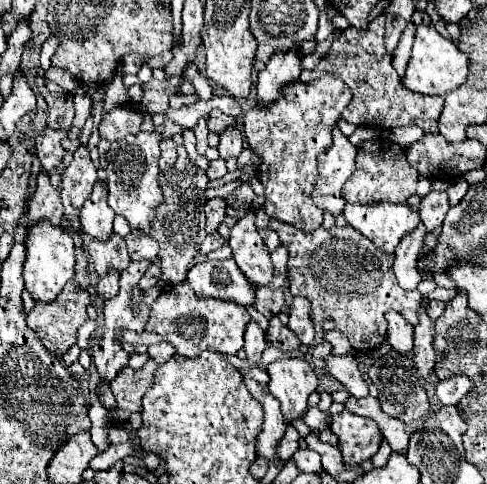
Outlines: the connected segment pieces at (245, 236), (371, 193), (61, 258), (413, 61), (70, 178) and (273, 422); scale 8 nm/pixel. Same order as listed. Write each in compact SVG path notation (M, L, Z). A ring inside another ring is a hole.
M249 211L237 225L231 229L231 237L227 245L233 251L233 259L241 273L253 283L255 289L271 283L273 279L273 263L269 257L269 249L257 233L255 215Z
M369 139L363 141L357 149L359 149L357 169L343 187L343 197L347 199L347 203L361 203L361 205L371 205L377 201L405 203L415 193L419 173L413 165L409 165L403 147L385 139Z
M37 221L27 231L25 247L27 257L23 263L23 279L27 291L37 301L55 301L65 283L75 275L75 247L71 235L67 235L61 227L51 225L51 221Z
M419 25L415 33L415 43L413 43L413 53L405 71L405 77L401 79L403 87L423 93L423 95L445 95L453 89L457 89L465 77L467 77L467 55L463 55L457 45L445 37L441 37L435 27L431 25Z
M79 145L73 153L73 161L65 171L61 173L63 189L61 189L61 201L65 207L65 217L71 221L71 225L79 227L79 209L83 201L89 197L95 181L97 181L97 169L93 165L93 159L89 157L89 149L85 145Z
M245 379L245 385L253 395L253 399L259 399L259 403L265 409L263 427L261 427L261 433L257 435L257 455L263 457L267 463L283 463L277 453L277 447L279 447L279 441L285 437L287 423L283 419L279 401L275 401L275 397L267 393L267 387L263 383Z

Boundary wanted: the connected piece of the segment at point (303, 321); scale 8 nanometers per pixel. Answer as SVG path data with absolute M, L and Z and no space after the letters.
M293 297L293 303L289 307L289 323L287 327L291 331L297 333L299 341L305 345L311 345L315 339L315 331L313 331L313 321L311 321L311 303L307 301L307 297Z

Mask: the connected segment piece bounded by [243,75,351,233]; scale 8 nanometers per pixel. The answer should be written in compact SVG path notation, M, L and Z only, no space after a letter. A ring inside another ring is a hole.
M323 75L317 81L295 81L283 89L271 111L249 109L243 117L243 131L249 149L261 159L257 177L265 187L263 209L271 219L295 225L307 233L321 227L323 211L311 201L317 183L317 155L331 147L331 131L343 109L351 101L351 91L339 77Z

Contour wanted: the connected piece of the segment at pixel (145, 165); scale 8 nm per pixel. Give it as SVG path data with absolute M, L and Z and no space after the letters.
M139 131L133 137L125 137L123 141L111 143L109 151L105 153L107 161L107 187L109 187L109 207L123 215L131 227L131 231L139 231L143 235L149 233L151 223L155 221L155 211L163 203L163 191L159 185L159 135L157 133L143 133Z

